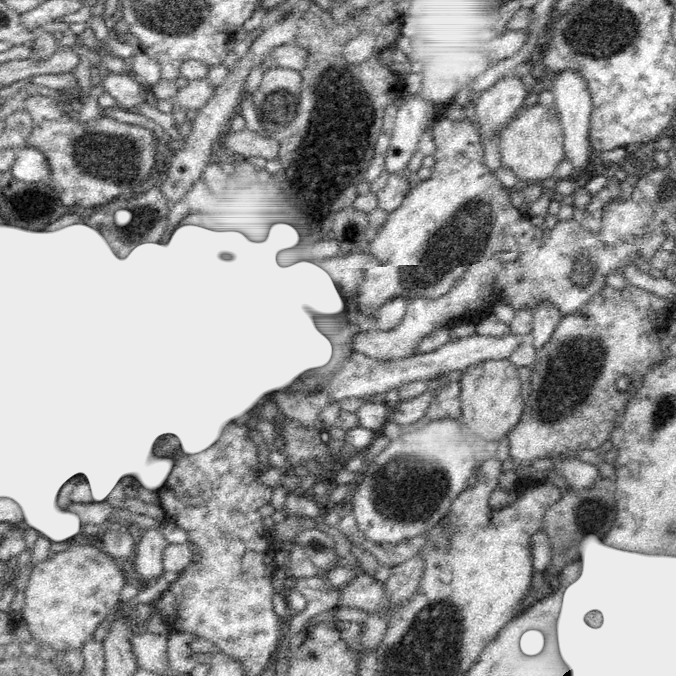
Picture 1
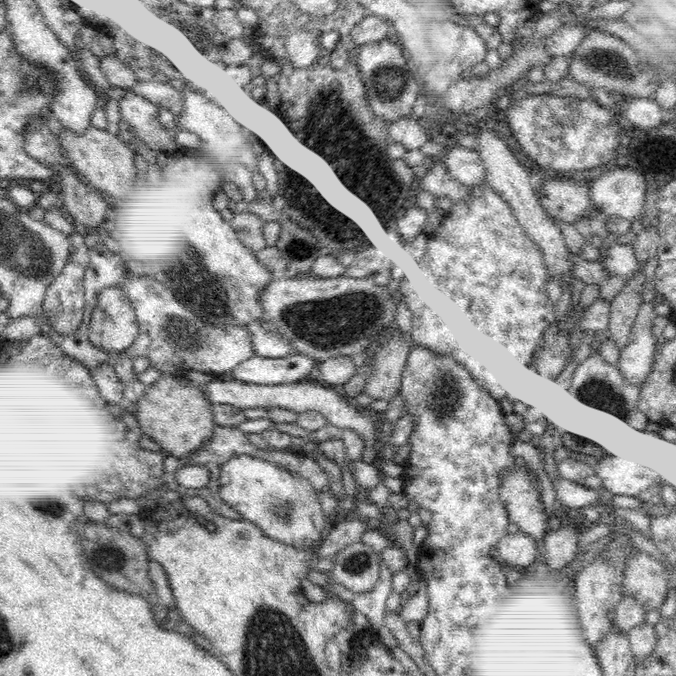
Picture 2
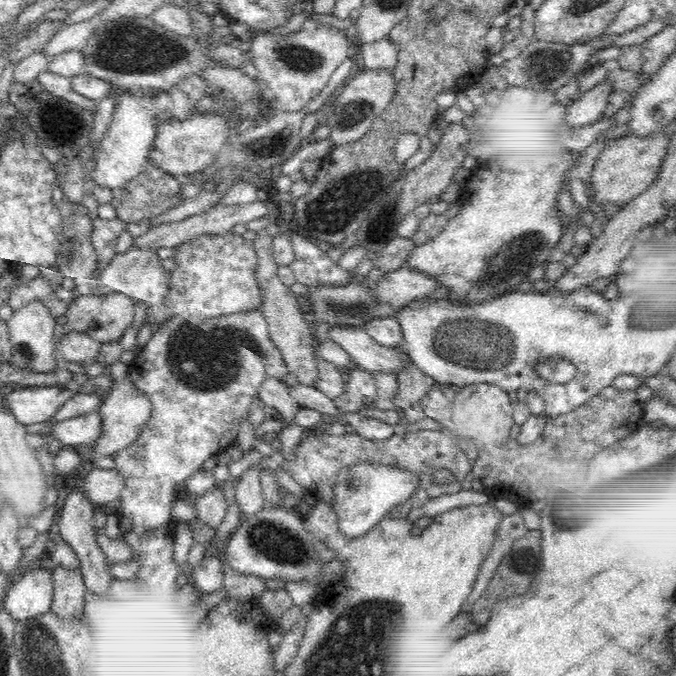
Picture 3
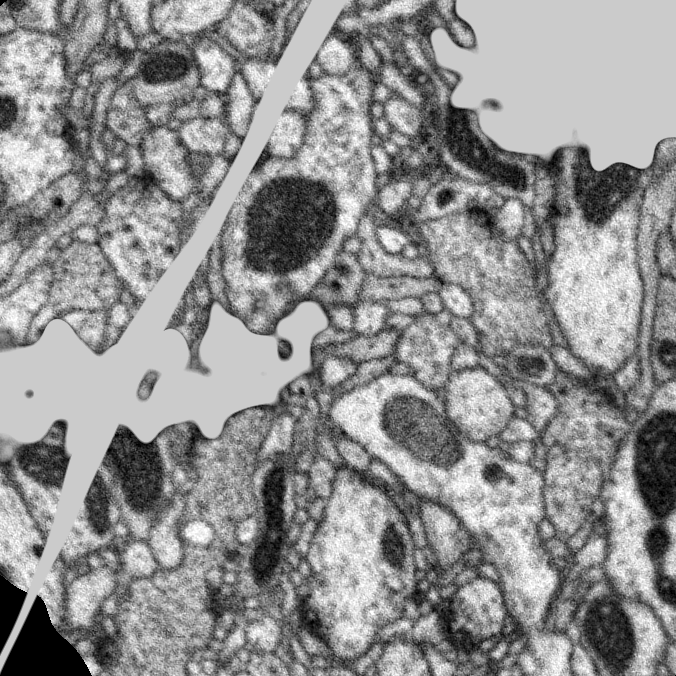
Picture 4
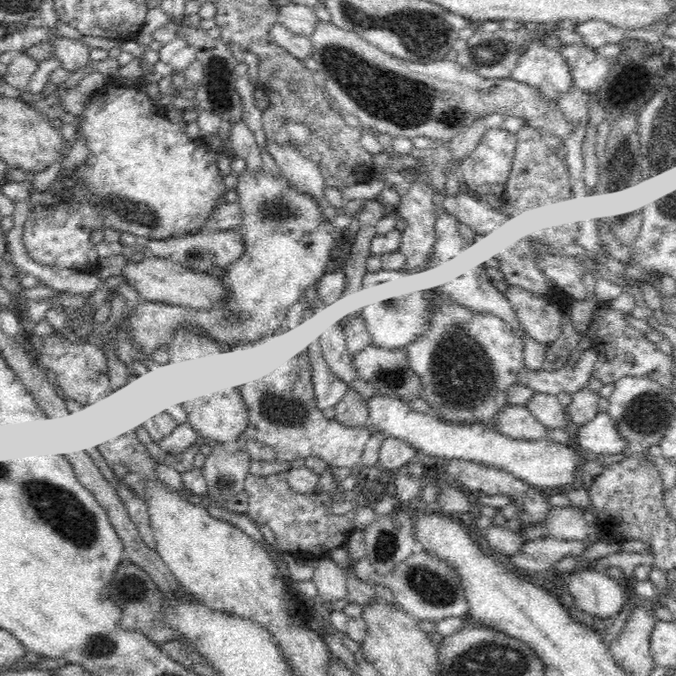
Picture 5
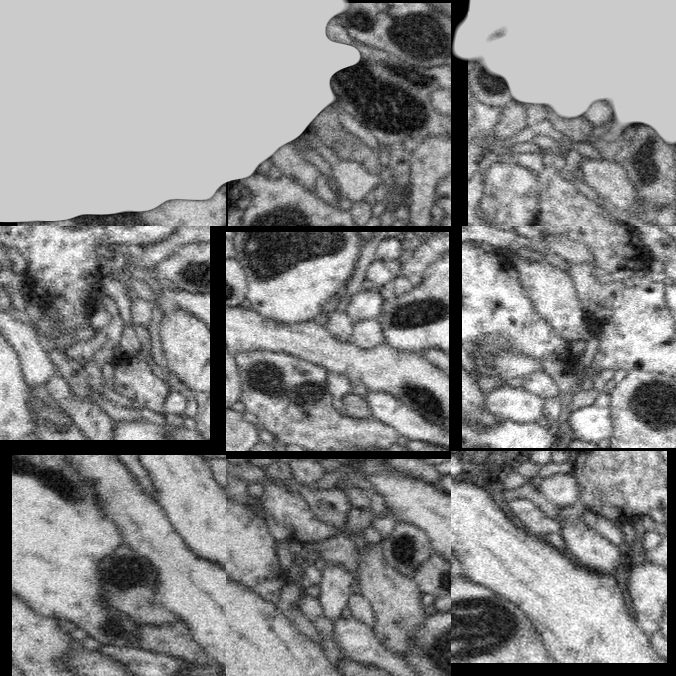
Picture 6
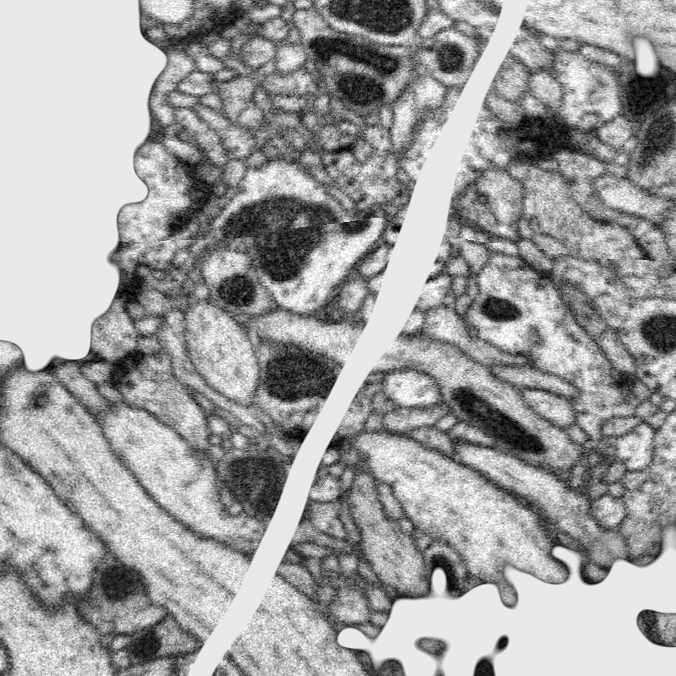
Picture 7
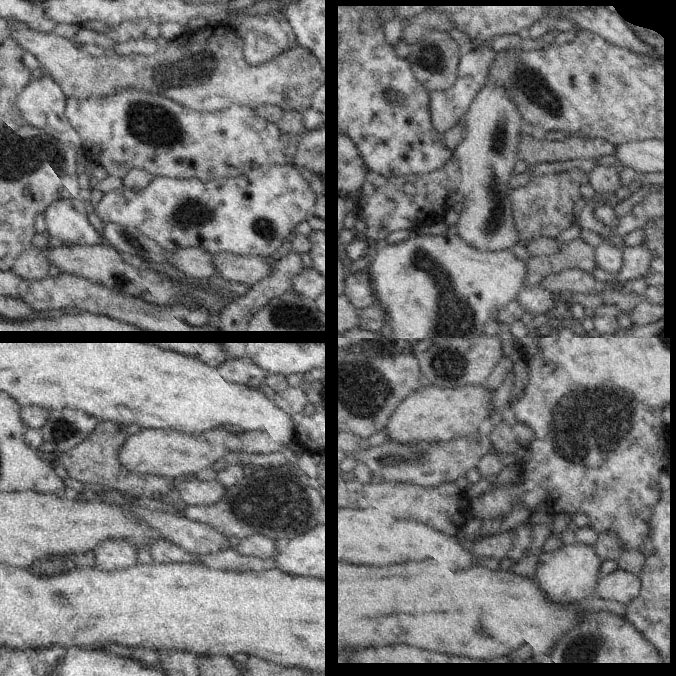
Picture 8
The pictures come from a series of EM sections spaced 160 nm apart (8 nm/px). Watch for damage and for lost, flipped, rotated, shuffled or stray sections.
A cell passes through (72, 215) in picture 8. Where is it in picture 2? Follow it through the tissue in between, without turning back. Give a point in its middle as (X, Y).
(626, 474)

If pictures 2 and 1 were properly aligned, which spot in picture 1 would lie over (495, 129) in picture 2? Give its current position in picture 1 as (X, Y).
(178, 167)

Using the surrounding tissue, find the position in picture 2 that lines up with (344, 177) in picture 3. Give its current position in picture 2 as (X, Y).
(367, 155)

